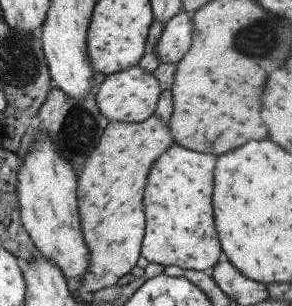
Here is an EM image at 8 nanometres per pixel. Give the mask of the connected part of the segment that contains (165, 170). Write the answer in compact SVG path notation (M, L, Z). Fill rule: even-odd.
M173 143L160 155L160 165L152 169L152 185L146 181L142 205L146 209L146 237L142 257L149 263L178 265L185 270L210 272L222 255L222 242L216 229L212 207L216 157L188 151Z

